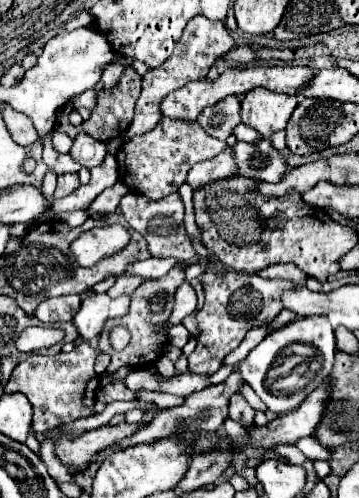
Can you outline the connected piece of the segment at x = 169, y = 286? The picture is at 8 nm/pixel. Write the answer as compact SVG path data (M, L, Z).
M174 266L164 278L156 278L156 280L146 280L142 286L138 286L132 294L132 302L130 302L130 312L122 318L118 318L114 324L122 324L130 330L132 334L132 340L130 344L122 350L122 352L114 352L112 346L110 346L110 332L104 330L100 334L100 352L106 352L112 356L112 362L108 364L106 372L116 372L120 370L122 366L130 366L130 368L146 368L146 366L152 366L164 352L166 352L166 342L162 342L162 336L158 334L158 330L168 322L170 314L172 314L172 306L174 306L174 292L176 288L184 282L184 272Z

